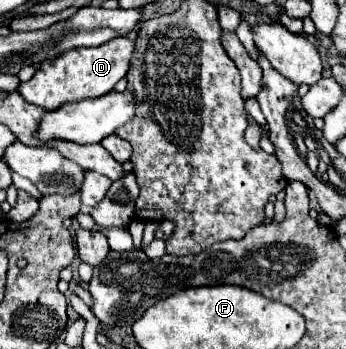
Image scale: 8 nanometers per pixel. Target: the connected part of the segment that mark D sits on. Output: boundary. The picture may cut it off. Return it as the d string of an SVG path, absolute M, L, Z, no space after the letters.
M126 37L112 39L100 47L80 47L72 49L54 61L44 61L40 69L34 73L34 77L28 83L22 83L18 87L20 95L42 107L42 109L58 109L64 103L74 103L90 97L102 97L104 93L112 91L114 85L128 73L130 59L134 51L134 41Z

